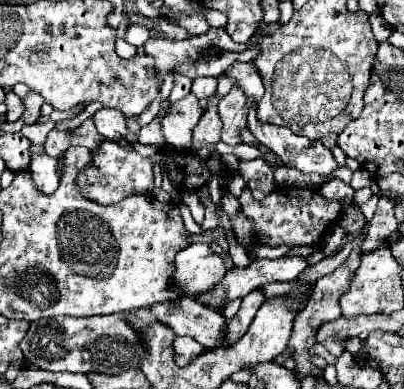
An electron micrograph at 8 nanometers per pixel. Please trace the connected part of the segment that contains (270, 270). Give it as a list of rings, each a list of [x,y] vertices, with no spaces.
[[[280,257],[280,259],[260,259],[260,261],[252,261],[250,267],[246,269],[232,269],[226,273],[224,277],[224,285],[220,285],[220,289],[216,289],[218,293],[212,293],[212,297],[208,297],[208,293],[204,293],[204,297],[200,297],[200,301],[204,305],[220,305],[220,301],[232,301],[238,297],[248,295],[250,291],[254,291],[256,287],[262,287],[266,283],[286,283],[286,281],[294,281],[304,269],[308,267],[306,257]]]

